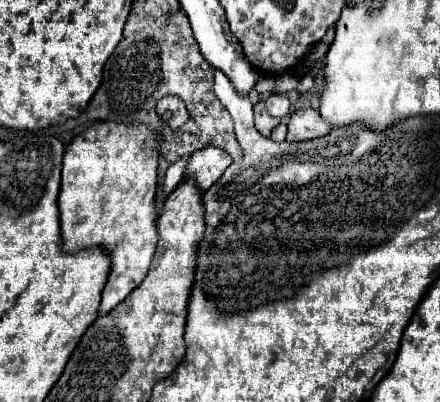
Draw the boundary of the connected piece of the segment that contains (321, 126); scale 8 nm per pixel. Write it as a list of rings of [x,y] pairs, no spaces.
[[[313,108],[299,110],[289,118],[287,142],[315,140],[315,138],[321,138],[325,134],[329,134],[329,126],[325,126],[325,122],[321,122],[321,116]]]

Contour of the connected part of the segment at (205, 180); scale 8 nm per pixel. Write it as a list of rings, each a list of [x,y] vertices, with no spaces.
[[[207,146],[189,156],[185,166],[185,180],[193,180],[199,190],[207,190],[229,166],[227,154],[223,150],[215,150],[215,146]]]

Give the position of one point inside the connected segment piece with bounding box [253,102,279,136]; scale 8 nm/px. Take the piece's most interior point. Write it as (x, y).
(263, 122)

